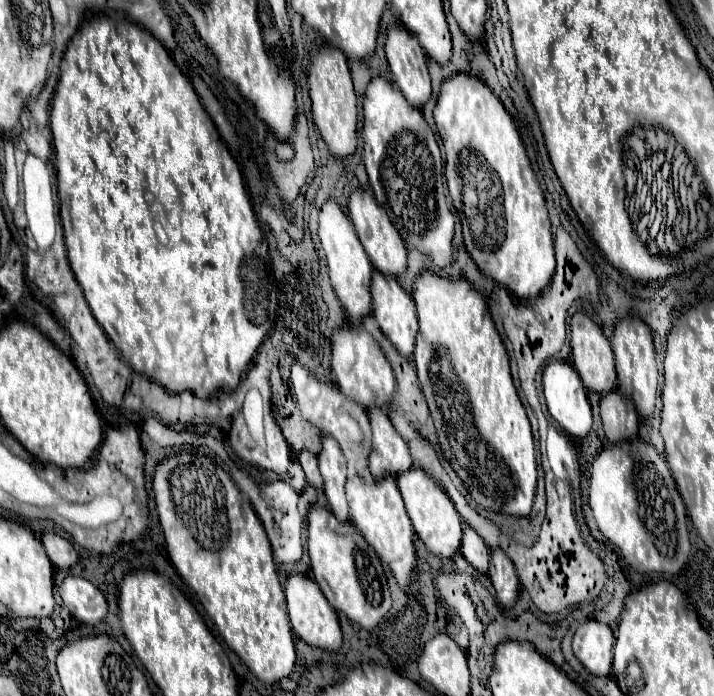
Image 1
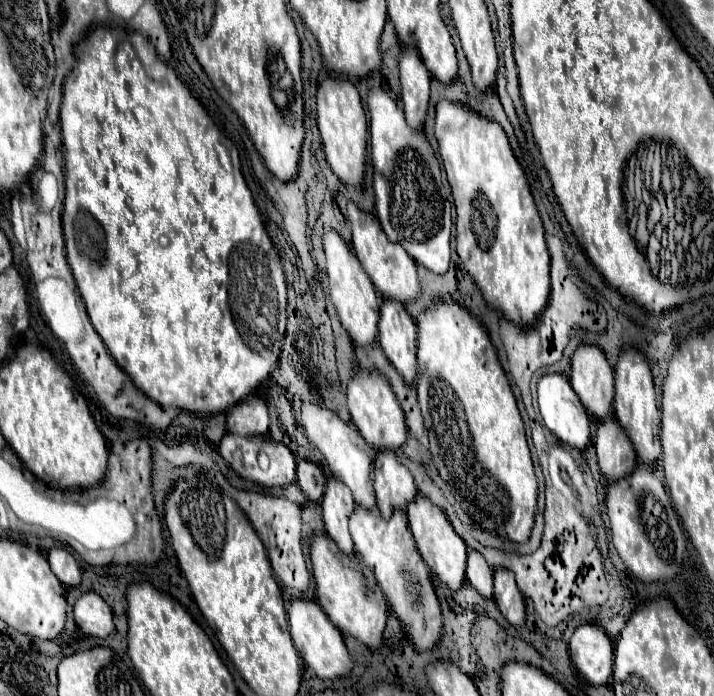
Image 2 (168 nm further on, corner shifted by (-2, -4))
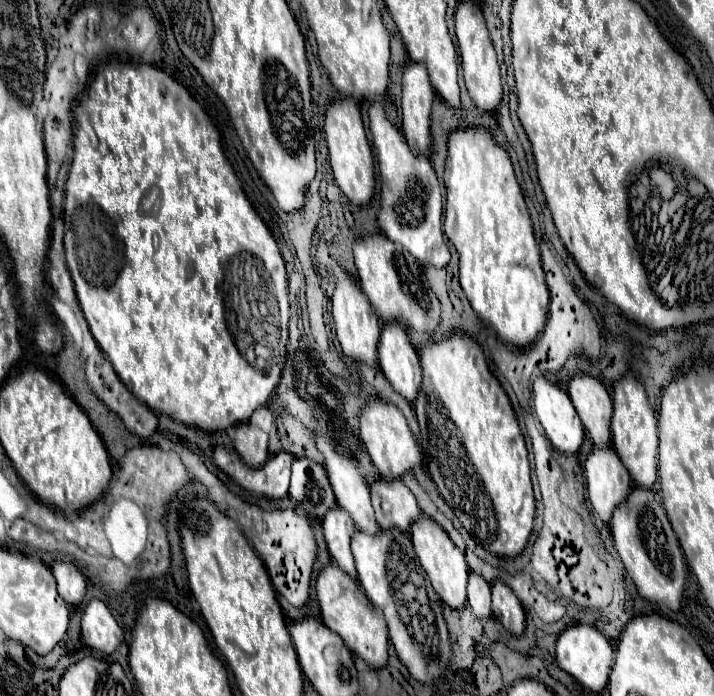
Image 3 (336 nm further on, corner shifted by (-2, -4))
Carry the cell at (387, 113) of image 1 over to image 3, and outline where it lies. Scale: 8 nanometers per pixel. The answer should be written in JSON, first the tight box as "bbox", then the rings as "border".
{"bbox":[370,105,450,267],"border":[[[382,105],[370,107],[370,131],[380,167],[380,229],[390,241],[400,243],[420,265],[446,267],[450,261],[450,251],[442,233],[442,195],[428,157],[412,155],[404,135],[386,119]]]}

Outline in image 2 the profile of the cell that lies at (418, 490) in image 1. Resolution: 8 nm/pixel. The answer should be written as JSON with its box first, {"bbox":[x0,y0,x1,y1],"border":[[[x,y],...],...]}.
{"bbox":[406,493,466,589],"border":[[[418,493],[414,501],[406,505],[406,517],[422,559],[450,589],[458,589],[466,579],[466,543],[454,533],[454,527],[450,525],[448,517],[442,513],[442,509],[438,509],[438,505],[426,501],[422,493]]]}

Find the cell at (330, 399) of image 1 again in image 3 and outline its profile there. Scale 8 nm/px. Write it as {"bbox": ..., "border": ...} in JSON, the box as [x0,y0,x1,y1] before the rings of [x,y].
{"bbox":[316,433,380,535],"border":[[[322,433],[316,435],[316,447],[326,459],[324,467],[328,471],[328,477],[330,477],[330,483],[332,483],[332,489],[334,489],[334,495],[336,495],[336,503],[340,505],[340,509],[350,513],[358,531],[364,531],[364,533],[370,533],[370,535],[380,533],[380,527],[374,519],[374,509],[372,509],[372,503],[370,503],[370,489],[368,489],[366,481],[362,479],[362,475],[358,473],[358,461],[352,459],[352,457],[340,457],[336,453],[336,449],[332,447],[332,439],[322,435]]]}

